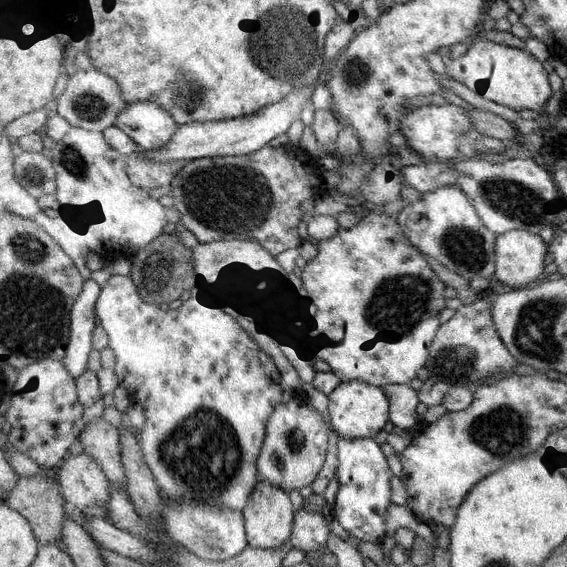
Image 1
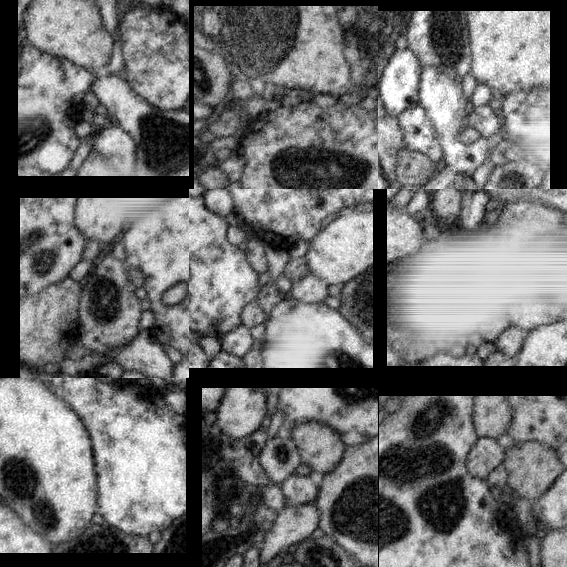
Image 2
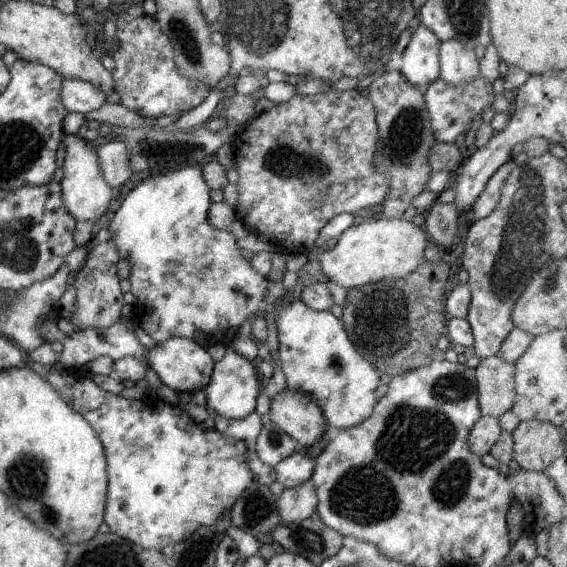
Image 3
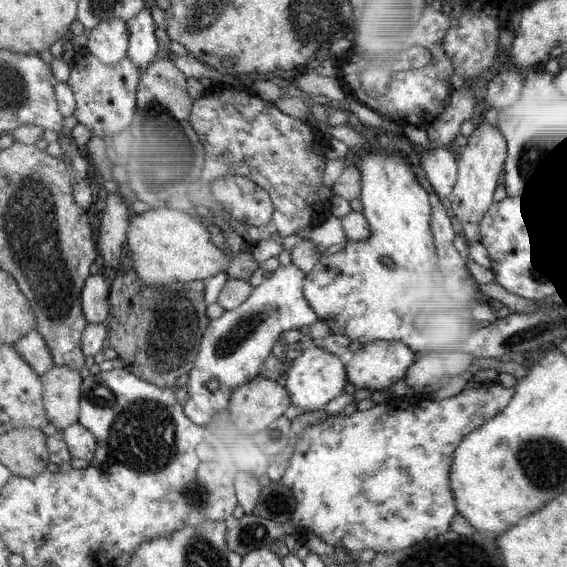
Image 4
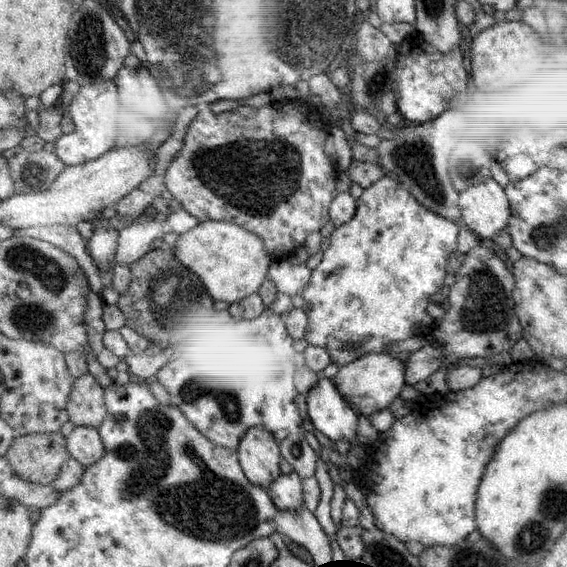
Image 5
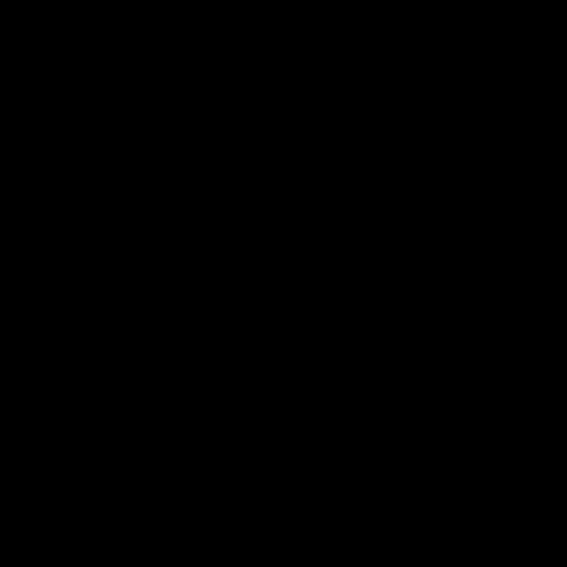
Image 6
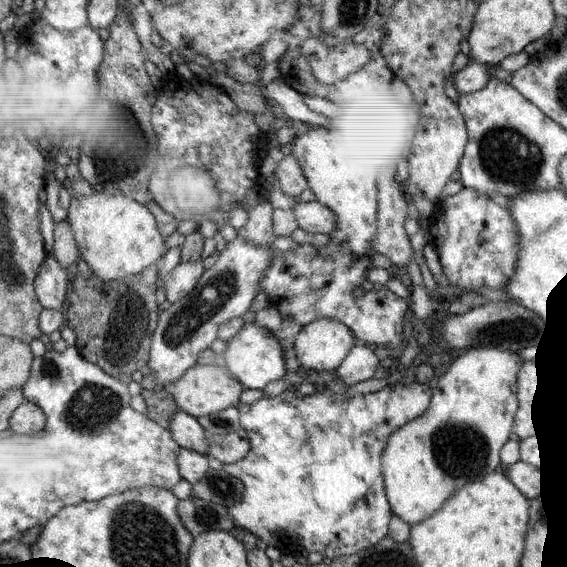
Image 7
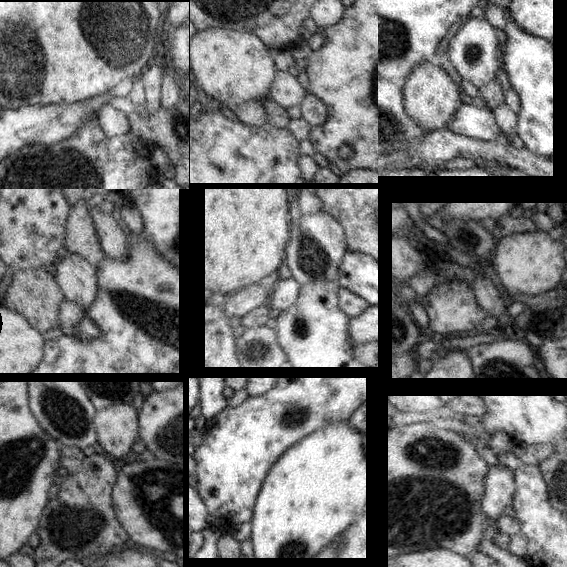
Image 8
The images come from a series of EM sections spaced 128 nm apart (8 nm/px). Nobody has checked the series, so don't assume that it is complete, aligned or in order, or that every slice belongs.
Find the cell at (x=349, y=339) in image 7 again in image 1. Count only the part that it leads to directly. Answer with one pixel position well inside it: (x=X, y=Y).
(x=360, y=410)

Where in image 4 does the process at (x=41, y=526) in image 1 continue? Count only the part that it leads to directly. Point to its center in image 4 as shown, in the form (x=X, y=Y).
(x=23, y=451)

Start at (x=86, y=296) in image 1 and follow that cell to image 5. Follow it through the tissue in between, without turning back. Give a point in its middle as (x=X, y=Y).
(x=102, y=247)

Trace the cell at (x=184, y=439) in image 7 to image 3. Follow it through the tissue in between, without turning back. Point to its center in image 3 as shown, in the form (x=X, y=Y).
(x=295, y=470)

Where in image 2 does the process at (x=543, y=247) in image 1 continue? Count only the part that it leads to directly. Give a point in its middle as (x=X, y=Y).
(x=100, y=213)

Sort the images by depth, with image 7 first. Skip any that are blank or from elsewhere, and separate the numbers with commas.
7, 4, 3, 2, 5, 8, 1

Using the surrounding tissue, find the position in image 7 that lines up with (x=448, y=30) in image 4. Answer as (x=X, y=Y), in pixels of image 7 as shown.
(x=403, y=30)

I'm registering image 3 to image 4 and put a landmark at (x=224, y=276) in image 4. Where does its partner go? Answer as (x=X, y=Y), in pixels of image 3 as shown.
(x=336, y=274)

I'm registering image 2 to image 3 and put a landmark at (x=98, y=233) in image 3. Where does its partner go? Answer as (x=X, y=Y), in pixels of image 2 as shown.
(x=117, y=241)

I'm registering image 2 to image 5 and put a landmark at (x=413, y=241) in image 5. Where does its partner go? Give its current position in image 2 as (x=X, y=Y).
(x=169, y=252)

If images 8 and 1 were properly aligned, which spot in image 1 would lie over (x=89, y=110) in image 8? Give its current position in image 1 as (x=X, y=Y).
(x=260, y=127)

